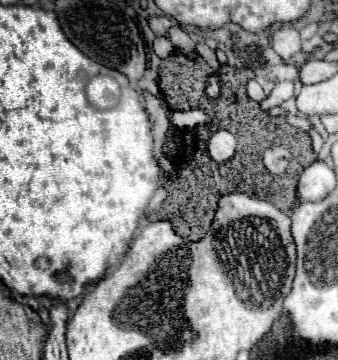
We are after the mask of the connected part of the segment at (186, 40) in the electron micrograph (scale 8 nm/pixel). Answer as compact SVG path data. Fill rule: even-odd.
M173 26L171 28L171 42L173 46L183 52L185 56L191 56L191 58L197 58L197 48L195 48L195 42L191 42L189 34L183 32L179 26Z

